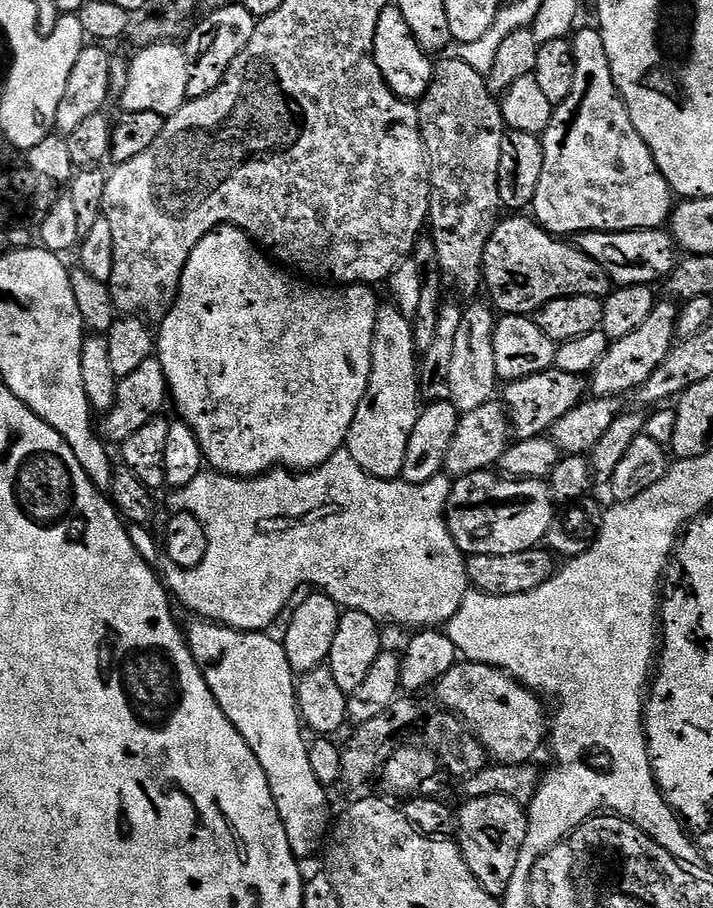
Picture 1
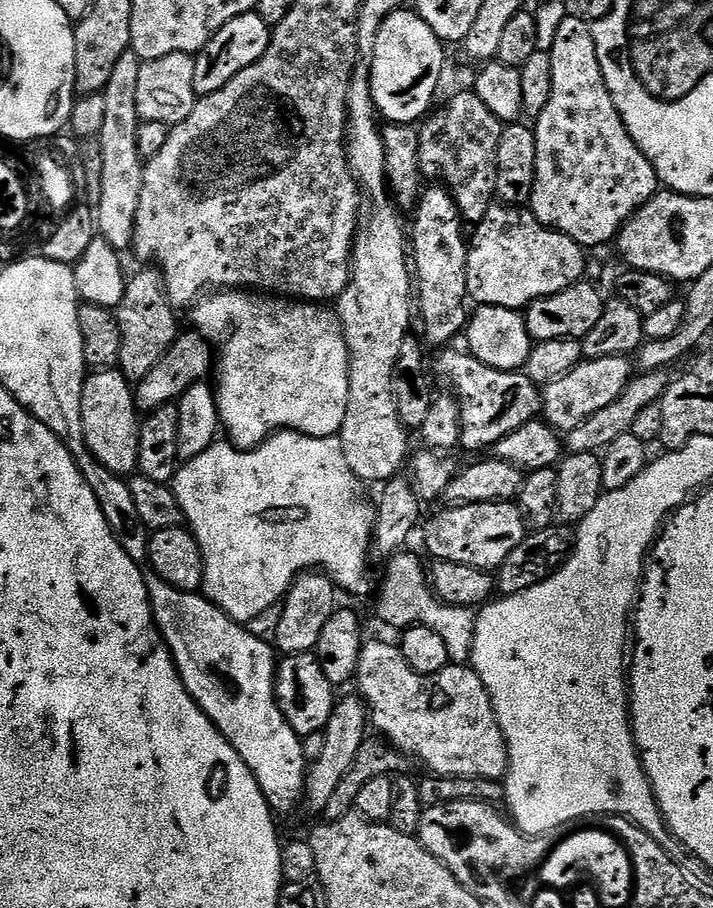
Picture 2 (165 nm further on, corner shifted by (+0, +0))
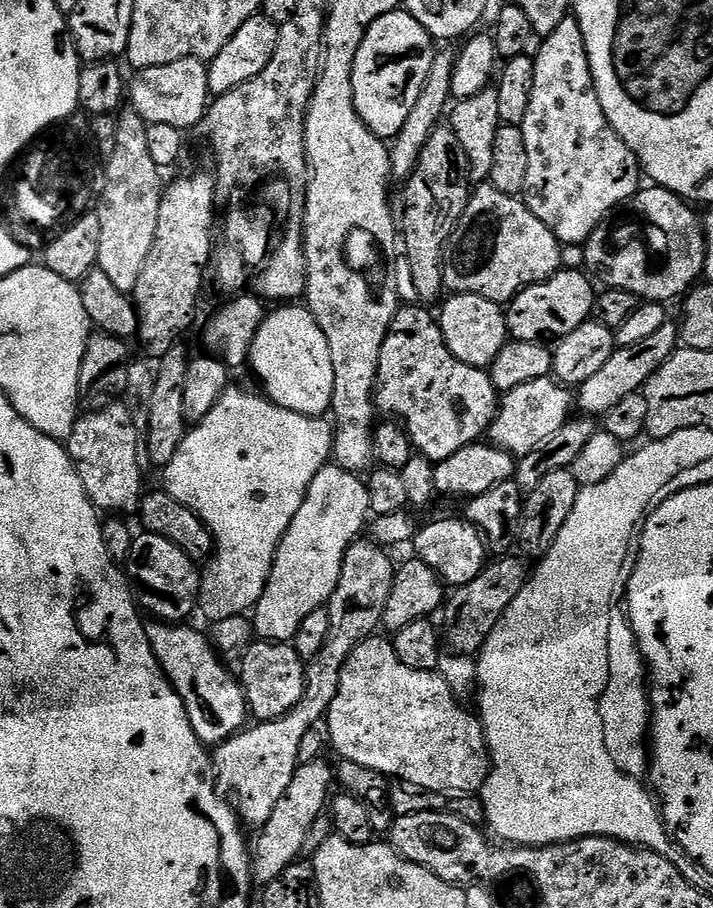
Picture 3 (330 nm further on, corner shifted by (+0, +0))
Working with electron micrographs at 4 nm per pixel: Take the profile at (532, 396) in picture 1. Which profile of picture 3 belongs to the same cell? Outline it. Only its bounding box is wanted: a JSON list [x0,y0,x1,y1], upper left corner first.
[376,307,498,462]

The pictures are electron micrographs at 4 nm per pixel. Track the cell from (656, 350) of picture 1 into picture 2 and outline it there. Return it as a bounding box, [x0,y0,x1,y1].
[542,356,634,434]

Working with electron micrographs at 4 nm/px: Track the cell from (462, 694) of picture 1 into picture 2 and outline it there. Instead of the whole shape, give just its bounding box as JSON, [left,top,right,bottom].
[354,639,508,781]

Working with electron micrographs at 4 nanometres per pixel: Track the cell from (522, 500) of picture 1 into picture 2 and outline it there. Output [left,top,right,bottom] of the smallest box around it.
[423,502,526,570]

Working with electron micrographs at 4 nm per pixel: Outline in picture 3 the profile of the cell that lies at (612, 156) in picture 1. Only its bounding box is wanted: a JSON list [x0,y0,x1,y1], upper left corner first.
[522,18,642,245]

